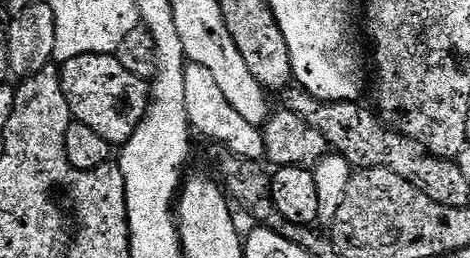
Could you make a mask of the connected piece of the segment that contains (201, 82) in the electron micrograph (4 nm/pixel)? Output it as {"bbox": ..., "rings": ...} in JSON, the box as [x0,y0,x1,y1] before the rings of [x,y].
{"bbox":[184,64,266,162],"rings":[[[187,64],[184,71],[184,103],[188,111],[191,130],[195,134],[203,133],[210,141],[215,141],[227,153],[235,153],[244,159],[252,159],[261,162],[266,156],[264,139],[259,126],[248,123],[237,111],[232,108],[232,103],[224,99],[220,87],[216,84],[216,78],[208,67]]]}

